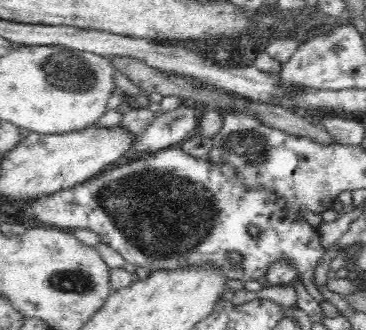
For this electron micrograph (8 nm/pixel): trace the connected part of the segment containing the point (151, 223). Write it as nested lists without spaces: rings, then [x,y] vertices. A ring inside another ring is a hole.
[[[180,146],[169,147],[154,153],[145,154],[137,158],[122,161],[121,163],[115,163],[105,171],[102,171],[97,177],[87,179],[85,182],[73,185],[71,188],[58,190],[56,193],[39,197],[36,199],[29,199],[29,202],[23,202],[21,208],[25,210],[27,220],[37,220],[39,226],[51,226],[51,228],[87,228],[87,230],[93,230],[95,234],[99,234],[101,242],[109,245],[115,252],[119,253],[126,262],[130,262],[136,266],[141,266],[144,269],[148,269],[150,272],[154,270],[175,270],[182,269],[187,265],[200,265],[201,263],[211,263],[213,267],[219,267],[219,271],[231,280],[259,280],[261,276],[266,274],[268,266],[280,261],[281,259],[287,259],[291,265],[295,265],[297,269],[297,276],[299,282],[303,283],[306,290],[317,302],[323,302],[324,298],[321,296],[319,290],[315,286],[314,270],[315,267],[323,261],[323,256],[326,252],[325,247],[322,245],[320,234],[317,228],[308,224],[303,216],[295,215],[287,211],[287,205],[285,200],[272,190],[266,188],[251,188],[249,190],[238,178],[234,168],[231,168],[227,164],[207,162],[201,158],[193,157],[185,153]],[[255,224],[260,228],[260,233],[257,237],[253,238],[249,235],[247,227]],[[227,252],[238,252],[243,257],[243,262],[238,267],[231,267],[227,263]]]

